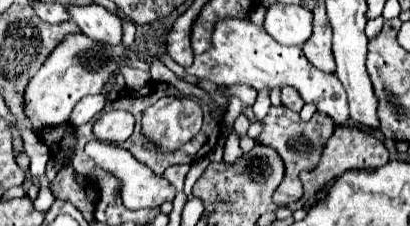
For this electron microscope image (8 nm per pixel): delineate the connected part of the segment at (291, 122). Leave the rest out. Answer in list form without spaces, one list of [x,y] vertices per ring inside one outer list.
[[[271,107],[267,117],[263,119],[263,123],[265,123],[265,129],[257,137],[257,141],[261,145],[273,147],[285,163],[285,179],[273,193],[273,201],[279,205],[287,205],[287,203],[293,203],[303,197],[303,185],[301,185],[299,173],[313,171],[319,165],[323,145],[329,141],[329,135],[333,135],[335,123],[333,123],[333,119],[329,119],[329,115],[321,115],[321,113],[315,113],[307,123],[303,123],[299,119],[299,113],[289,111],[287,107]]]

